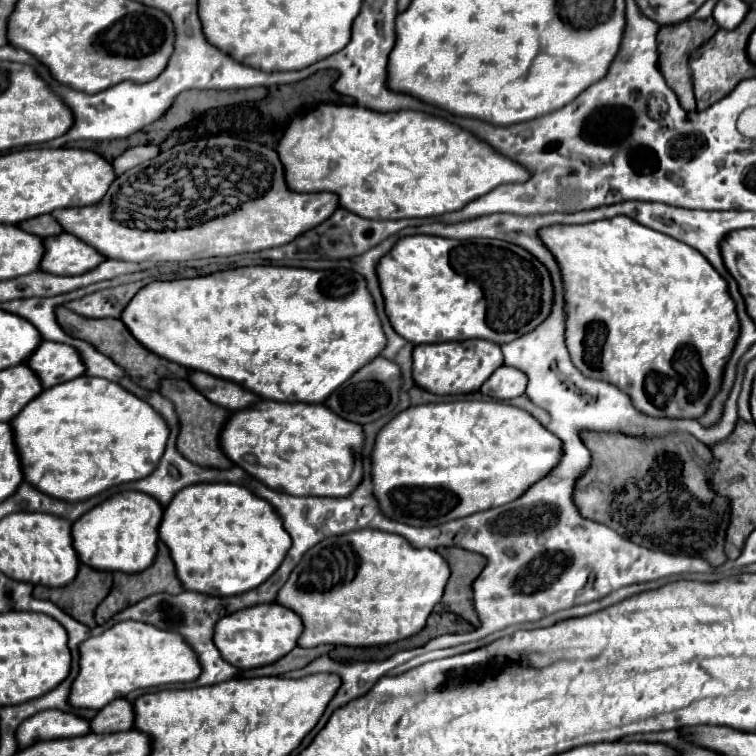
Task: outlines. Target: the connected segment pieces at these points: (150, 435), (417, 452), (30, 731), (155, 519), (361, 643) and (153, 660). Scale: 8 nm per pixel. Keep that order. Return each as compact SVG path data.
M90 375L44 389L42 395L34 399L34 403L28 403L28 407L24 407L10 425L14 429L24 479L38 487L38 491L62 501L84 501L108 487L144 479L154 471L154 467L158 467L170 435L168 423L146 401L138 399L114 381Z
M502 401L428 403L400 411L376 437L372 449L374 495L386 517L414 527L442 525L522 497L562 459L562 441L528 411Z
M50 709L26 719L26 723L22 723L22 727L18 727L16 731L16 743L18 743L18 749L26 749L40 741L80 737L80 735L86 735L88 731L90 731L88 721L72 713Z
M124 491L96 505L72 525L74 549L78 551L80 563L98 571L140 573L148 569L156 555L162 511L162 505L154 497L138 491Z
M360 529L328 537L306 551L278 591L276 601L302 619L304 631L298 647L372 647L396 643L422 631L448 577L450 569L440 553L414 549L394 533Z
M122 621L82 643L80 671L74 679L74 687L70 689L70 705L98 711L130 691L172 683L190 683L198 675L200 665L196 655L180 635L140 621Z

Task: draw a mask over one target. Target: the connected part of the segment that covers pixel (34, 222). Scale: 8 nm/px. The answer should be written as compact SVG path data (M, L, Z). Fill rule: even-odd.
M40 215L40 217L34 217L30 221L22 221L18 227L22 231L28 231L28 233L38 235L38 237L50 237L50 235L62 233L62 227L50 215Z

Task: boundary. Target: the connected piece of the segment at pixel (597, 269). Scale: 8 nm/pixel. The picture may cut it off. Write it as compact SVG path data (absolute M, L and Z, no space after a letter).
M618 215L606 221L594 221L588 225L552 225L540 231L540 237L544 245L554 253L566 287L566 347L572 355L574 365L592 379L604 379L608 383L614 383L618 389L630 395L632 405L650 417L668 417L668 419L698 419L708 411L710 401L718 395L722 387L724 367L730 359L730 351L734 351L734 339L738 339L738 315L734 315L734 301L730 299L726 281L710 267L706 257L698 251L694 251L690 245L684 245L682 241L676 241L664 233L658 233L654 229L648 229L634 219L626 215Z

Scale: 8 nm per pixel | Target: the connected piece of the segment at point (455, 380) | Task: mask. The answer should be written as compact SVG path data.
M482 339L416 345L412 357L414 357L414 371L412 371L414 383L434 395L474 393L498 367L504 365L500 345Z

